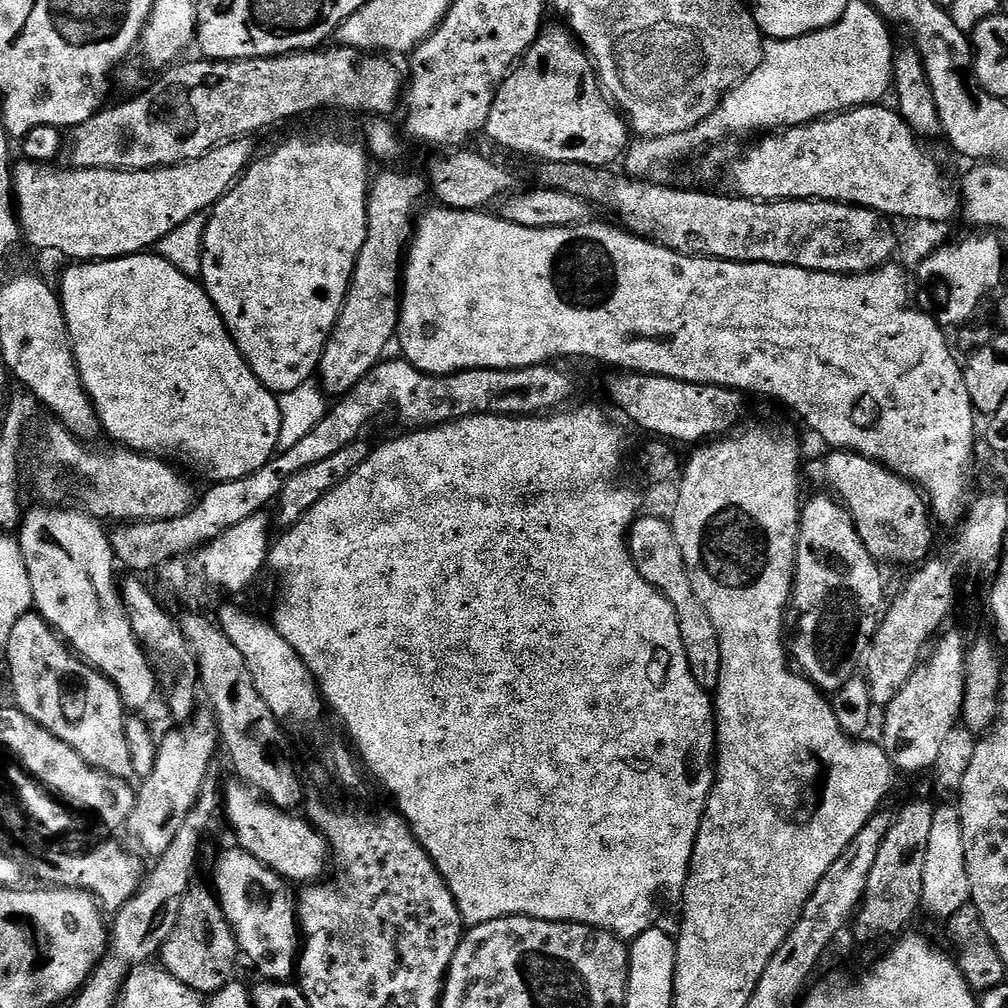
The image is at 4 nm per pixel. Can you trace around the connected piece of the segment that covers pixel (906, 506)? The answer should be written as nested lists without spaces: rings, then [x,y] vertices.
[[[832,450],[827,453],[824,464],[816,464],[812,468],[812,480],[816,484],[825,484],[827,491],[835,499],[847,508],[856,524],[858,534],[870,550],[870,554],[881,565],[887,564],[914,564],[929,559],[928,551],[932,548],[932,524],[934,517],[930,511],[930,505],[925,493],[917,485],[909,480],[902,479],[896,472],[878,463],[876,460],[868,460],[865,456],[859,456],[857,452],[846,452],[843,450]]]

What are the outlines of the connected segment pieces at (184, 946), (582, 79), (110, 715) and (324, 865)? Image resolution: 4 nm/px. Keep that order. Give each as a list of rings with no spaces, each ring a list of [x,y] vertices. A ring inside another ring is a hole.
[[[191,883],[181,904],[177,925],[159,952],[159,963],[171,976],[178,978],[178,982],[190,986],[195,992],[215,994],[233,983],[236,956],[240,955],[235,930],[231,928],[215,891],[209,885]]]
[[[545,27],[508,75],[494,98],[486,136],[498,147],[505,148],[508,152],[517,152],[520,156],[533,156],[536,162],[574,162],[595,168],[615,165],[615,160],[617,163],[630,147],[628,121],[610,103],[596,74],[596,67],[592,65],[592,60],[580,41],[567,27],[559,27]]]
[[[29,614],[18,620],[14,630],[8,635],[6,647],[8,668],[12,671],[12,692],[16,695],[15,707],[23,710],[30,719],[46,730],[50,730],[50,734],[69,744],[87,764],[93,764],[95,768],[101,768],[111,776],[131,781],[138,769],[132,754],[130,732],[124,729],[126,705],[123,696],[116,689],[116,683],[81,660],[38,614]]]
[[[233,778],[222,788],[222,812],[228,815],[228,824],[236,835],[235,843],[253,855],[293,885],[307,886],[319,881],[330,864],[328,841],[317,828],[313,828],[300,814],[277,808],[271,800],[262,798],[261,792],[240,778]]]

